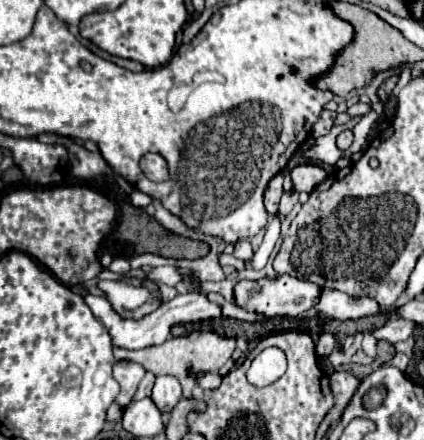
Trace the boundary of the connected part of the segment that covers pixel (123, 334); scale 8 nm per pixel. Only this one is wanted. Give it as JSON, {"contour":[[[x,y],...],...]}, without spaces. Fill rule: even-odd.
{"contour":[[[202,293],[178,295],[172,301],[160,305],[150,315],[144,315],[142,319],[122,319],[112,309],[110,301],[104,299],[104,297],[86,295],[84,301],[92,309],[92,313],[104,323],[104,327],[108,329],[108,333],[112,337],[112,345],[114,347],[122,347],[122,349],[144,349],[144,347],[150,347],[150,345],[160,345],[160,343],[164,343],[170,337],[170,329],[176,323],[192,323],[192,321],[206,321],[206,319],[218,319],[218,317],[222,317],[222,307],[218,303],[214,303],[214,301],[210,301]]]}

